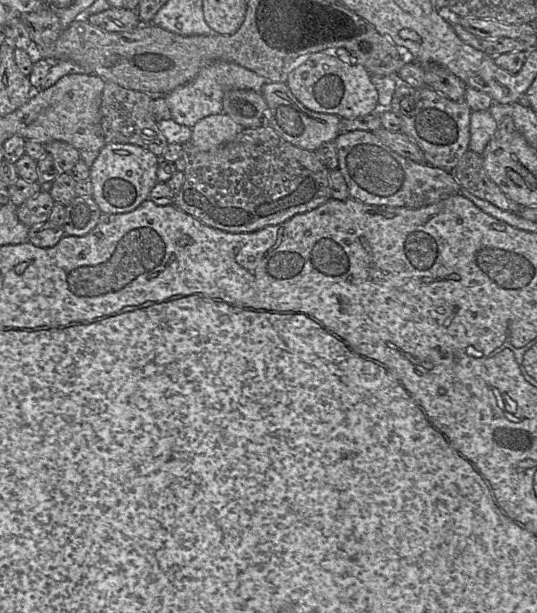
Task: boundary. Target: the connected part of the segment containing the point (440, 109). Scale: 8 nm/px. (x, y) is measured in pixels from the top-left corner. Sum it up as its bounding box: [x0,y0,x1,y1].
[398,86,472,173]

